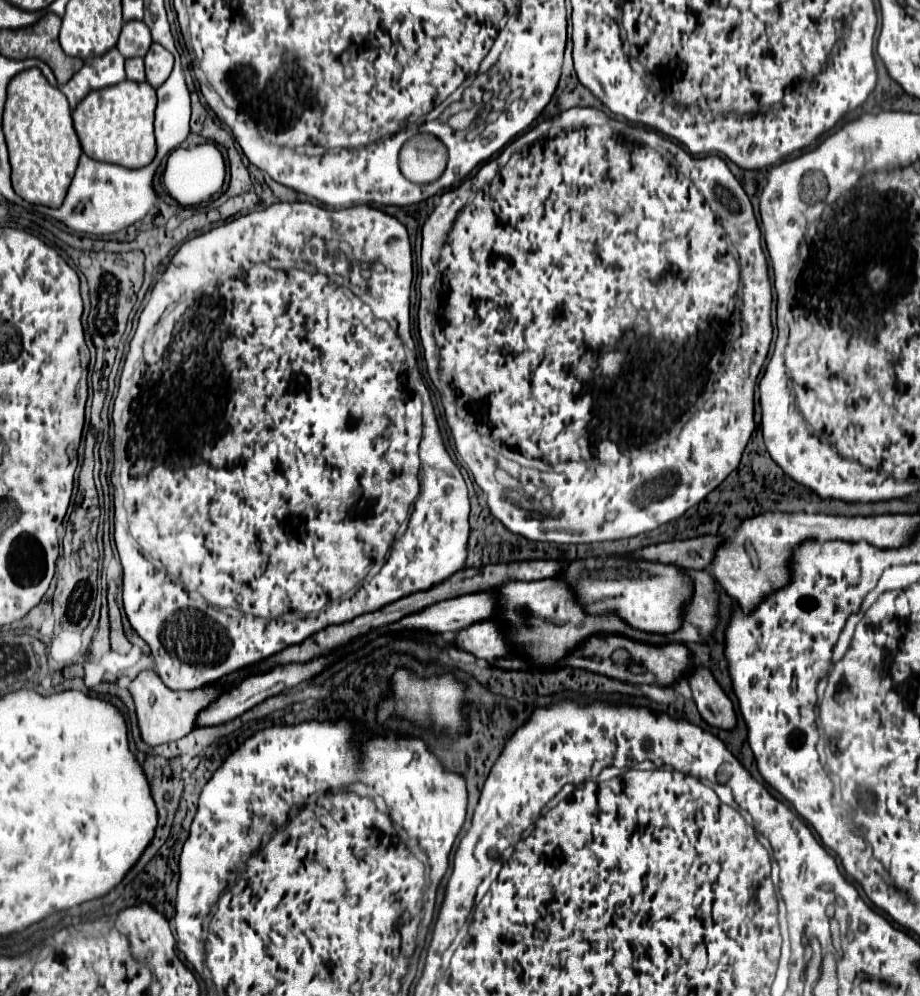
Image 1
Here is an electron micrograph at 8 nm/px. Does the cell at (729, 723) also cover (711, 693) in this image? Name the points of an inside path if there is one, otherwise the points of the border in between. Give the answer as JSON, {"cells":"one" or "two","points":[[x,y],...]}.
{"cells":"one","points":[[727,705]]}

